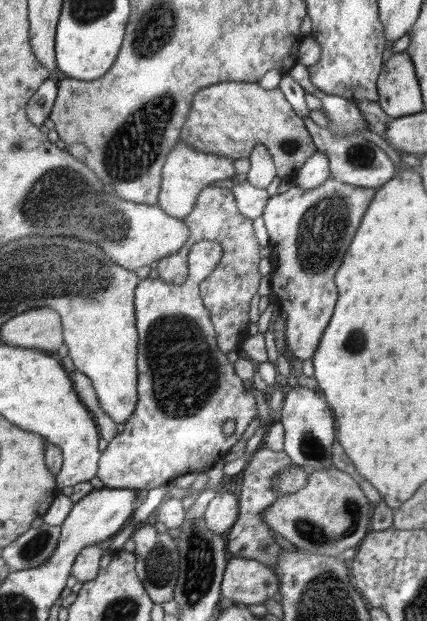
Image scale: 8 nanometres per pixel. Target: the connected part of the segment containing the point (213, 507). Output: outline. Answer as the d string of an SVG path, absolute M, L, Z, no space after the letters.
M223 491L223 493L217 493L217 496L209 503L204 518L211 531L222 535L231 529L238 516L238 497Z

